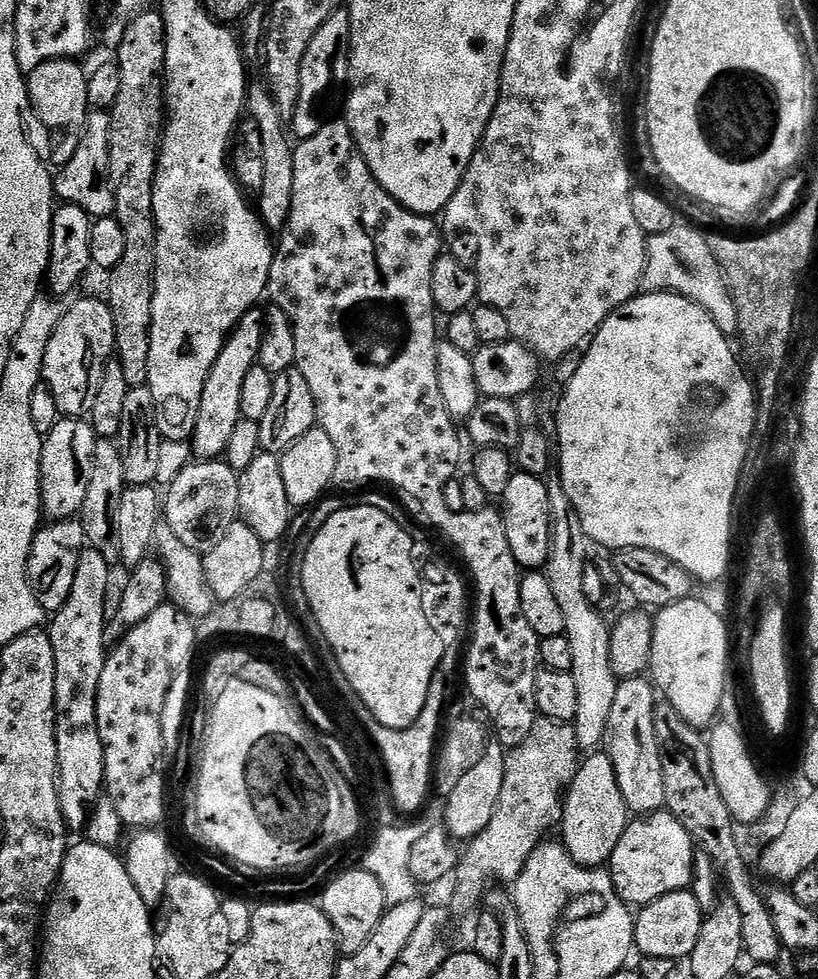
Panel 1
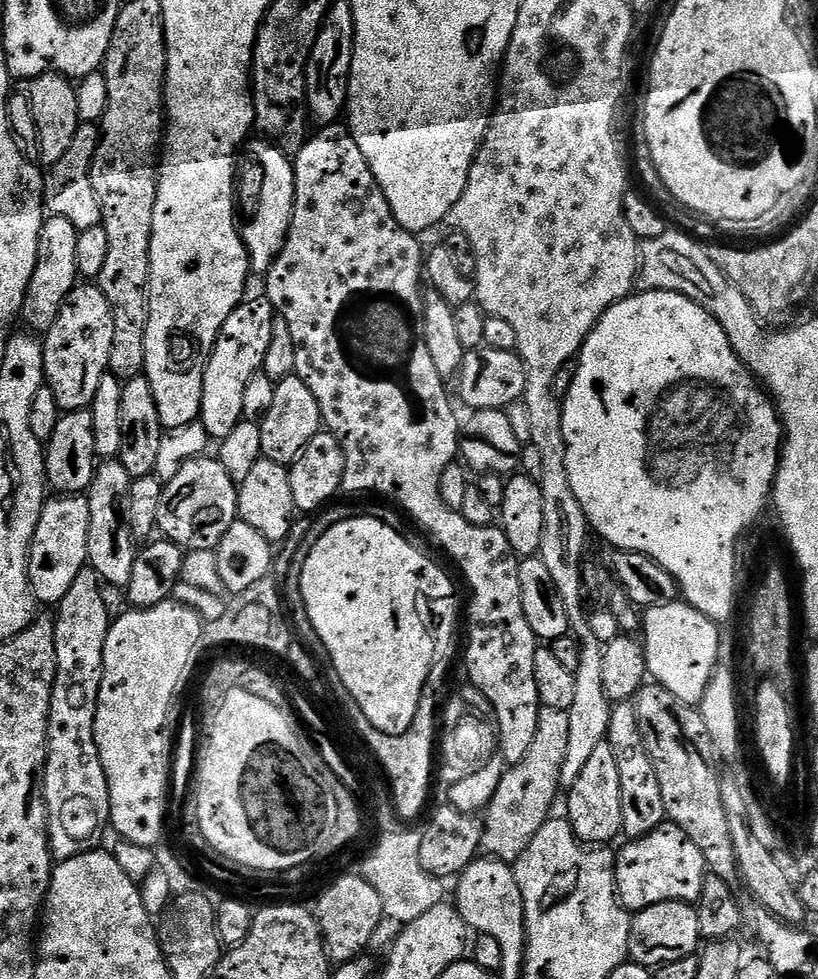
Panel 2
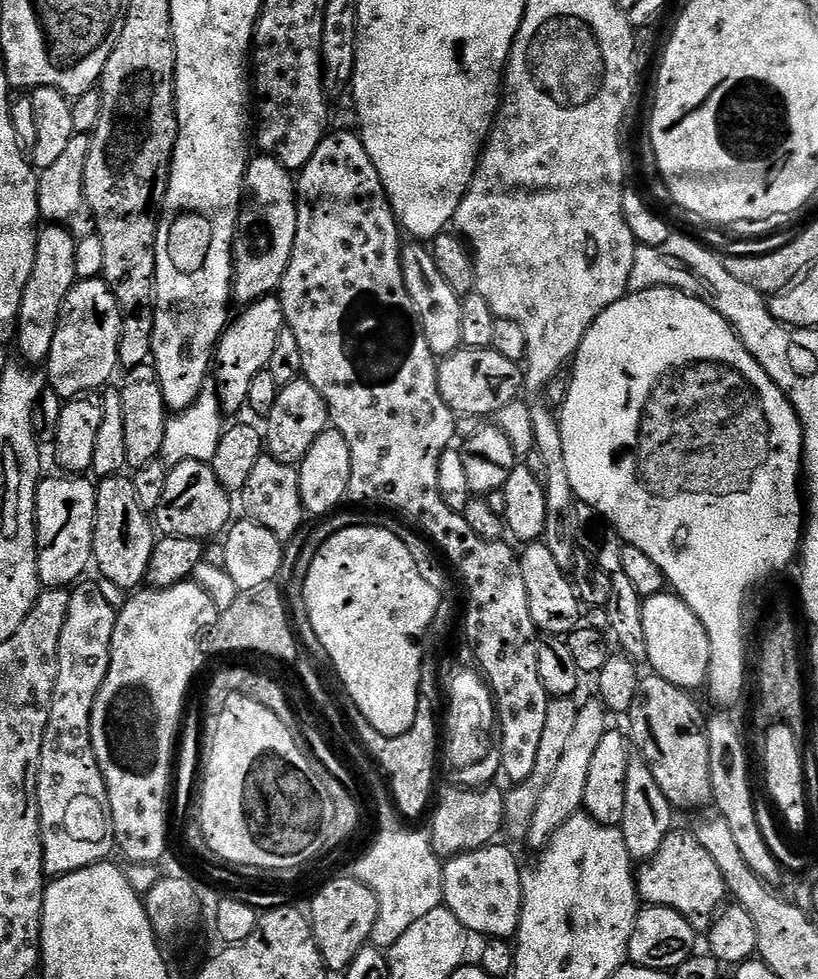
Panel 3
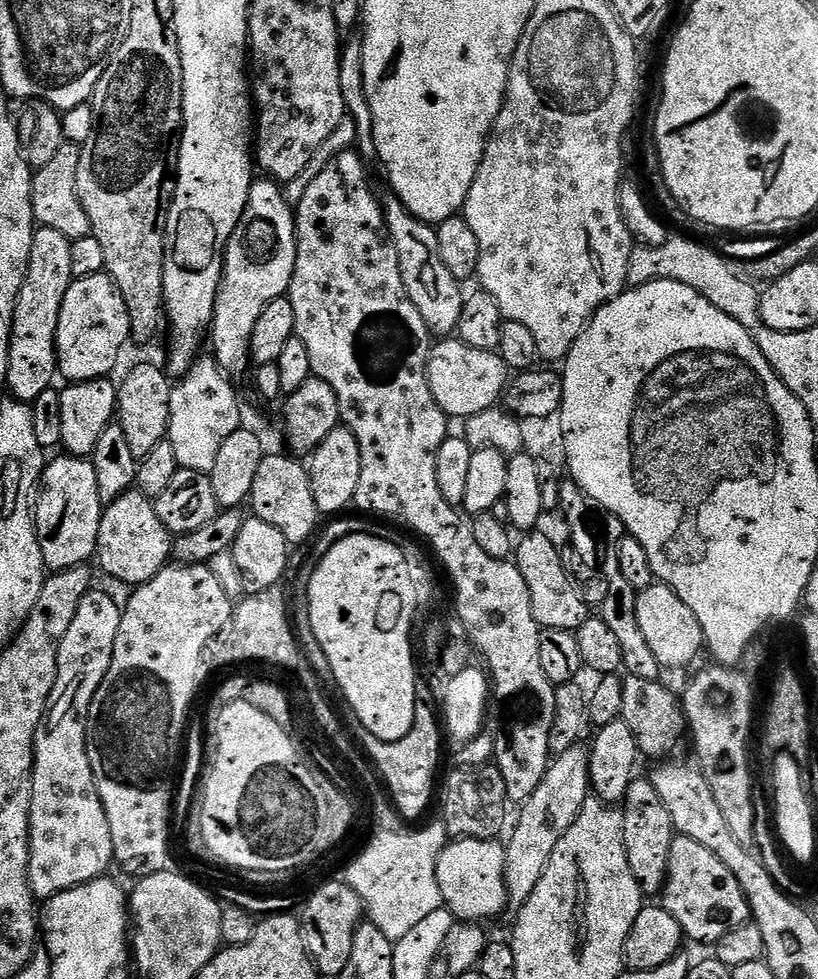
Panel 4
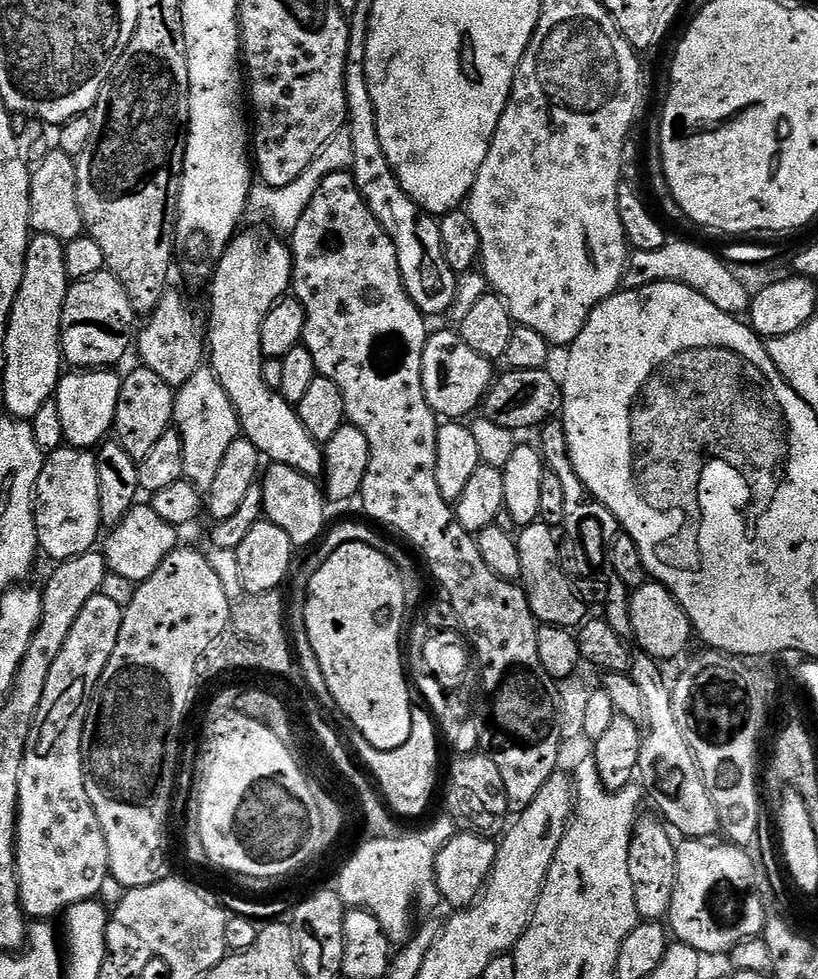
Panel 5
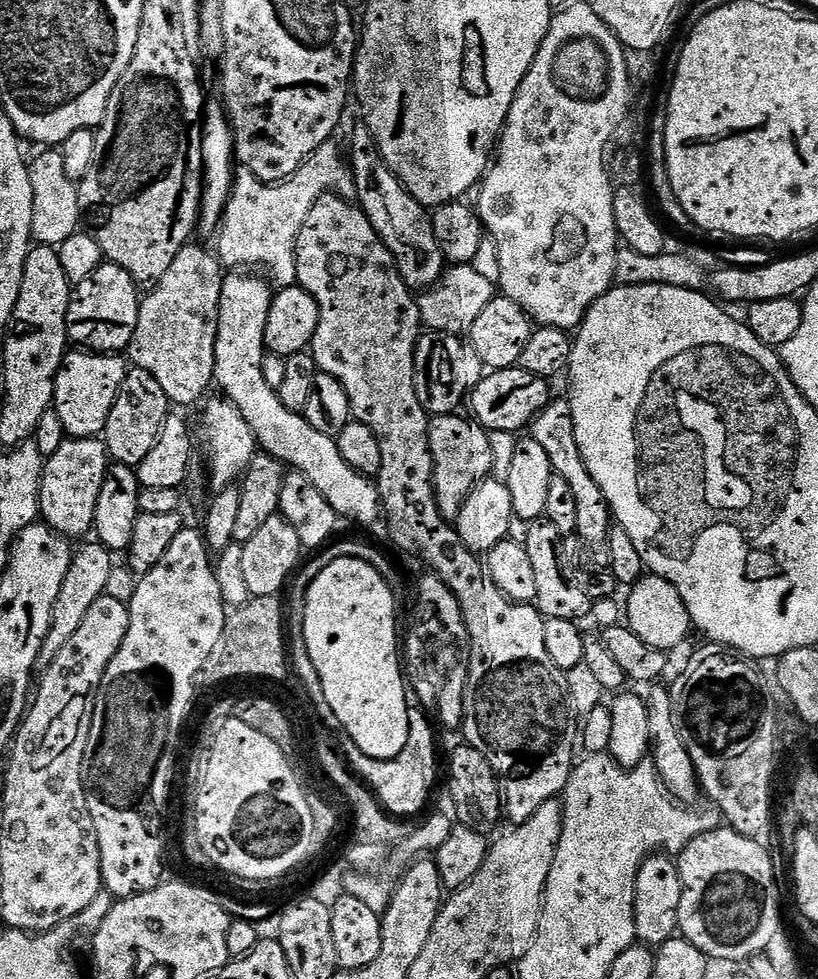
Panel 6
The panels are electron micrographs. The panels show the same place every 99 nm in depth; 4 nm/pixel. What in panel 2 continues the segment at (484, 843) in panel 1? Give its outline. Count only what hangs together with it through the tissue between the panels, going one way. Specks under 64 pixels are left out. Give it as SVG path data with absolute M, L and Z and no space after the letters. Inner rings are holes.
M541 707L538 714L538 734L534 734L534 743L526 750L522 762L511 765L505 771L494 798L489 802L482 816L484 826L483 851L489 857L505 862L514 862L534 842L534 834L553 815L552 803L556 795L562 792L560 771L562 762L566 762L566 746L570 739L570 718L567 712Z

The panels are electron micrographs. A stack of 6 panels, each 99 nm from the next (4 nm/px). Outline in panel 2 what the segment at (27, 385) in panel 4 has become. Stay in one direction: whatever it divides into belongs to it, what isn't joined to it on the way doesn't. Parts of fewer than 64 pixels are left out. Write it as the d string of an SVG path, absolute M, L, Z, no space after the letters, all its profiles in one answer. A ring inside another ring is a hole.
M48 216L42 226L42 234L38 238L38 262L34 274L30 278L30 286L26 290L23 323L28 323L33 333L46 334L50 326L54 326L54 318L58 318L58 310L62 302L77 287L78 273L78 238L74 222L66 222L66 218Z

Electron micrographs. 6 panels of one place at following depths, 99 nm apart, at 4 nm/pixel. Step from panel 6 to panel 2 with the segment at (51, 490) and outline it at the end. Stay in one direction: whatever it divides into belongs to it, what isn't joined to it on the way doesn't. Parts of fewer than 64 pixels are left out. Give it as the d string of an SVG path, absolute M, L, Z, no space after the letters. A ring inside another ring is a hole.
M56 494L45 503L42 514L38 518L38 526L34 530L32 549L28 552L28 581L32 587L32 595L41 605L59 606L62 598L74 586L74 578L88 564L88 539L90 538L90 506L84 494Z

